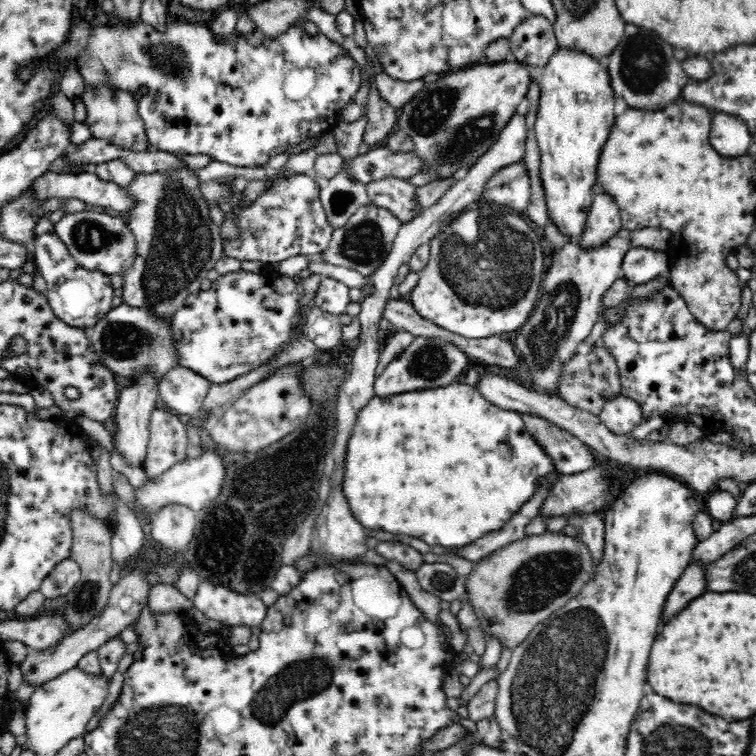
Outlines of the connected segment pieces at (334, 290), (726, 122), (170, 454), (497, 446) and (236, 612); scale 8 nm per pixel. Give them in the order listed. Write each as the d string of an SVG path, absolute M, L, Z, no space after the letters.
M322 277L313 295L314 306L334 315L345 313L346 306L351 302L349 288L332 277Z
M709 110L710 142L724 156L744 155L753 142L746 121L721 111Z
M155 406L153 409L147 456L142 466L148 477L158 476L176 461L182 460L188 455L189 445L185 424L174 413L164 412L164 407Z
M452 383L446 386L438 386L431 389L415 390L412 392L395 394L386 398L374 396L370 402L358 413L358 420L354 426L354 434L350 438L348 446L348 460L346 460L346 476L344 476L344 494L350 502L350 510L354 516L372 530L386 530L390 534L408 534L416 536L428 544L440 544L444 548L464 546L472 544L474 540L482 538L488 532L496 532L512 520L514 514L520 512L520 508L532 500L532 496L538 492L544 480L548 480L557 472L554 459L538 443L538 440L526 428L522 414L516 411L504 410L491 402L488 402L474 386L468 384Z
M202 582L192 601L205 616L220 621L226 628L234 625L260 627L268 608L258 595L236 594L210 582Z

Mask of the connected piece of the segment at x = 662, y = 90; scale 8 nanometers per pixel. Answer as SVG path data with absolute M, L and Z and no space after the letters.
M626 24L624 36L604 65L610 77L613 94L623 98L629 108L662 111L676 102L680 89L688 80L681 62L674 58L673 46L653 30Z

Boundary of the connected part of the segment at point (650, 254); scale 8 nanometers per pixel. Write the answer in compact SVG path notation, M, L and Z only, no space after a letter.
M633 246L622 262L622 274L630 284L642 284L660 275L670 274L666 251Z

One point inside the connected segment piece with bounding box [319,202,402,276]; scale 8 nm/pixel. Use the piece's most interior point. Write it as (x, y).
(362, 244)

